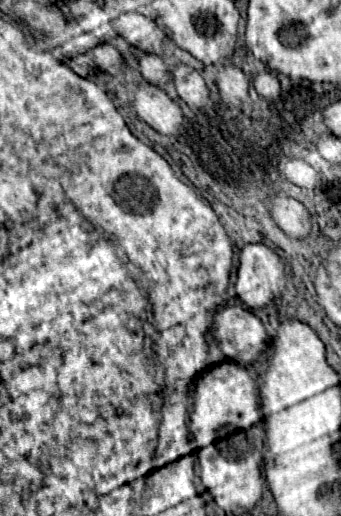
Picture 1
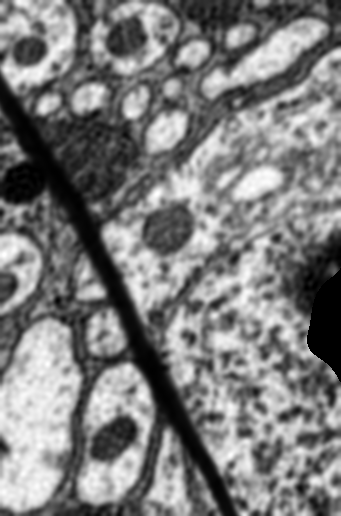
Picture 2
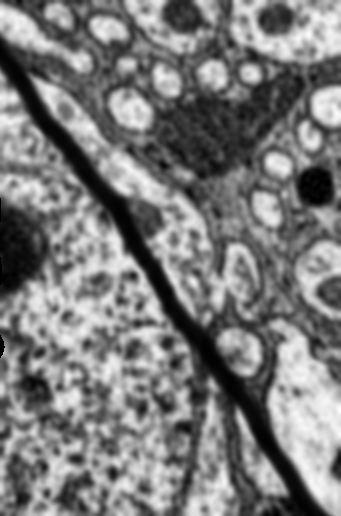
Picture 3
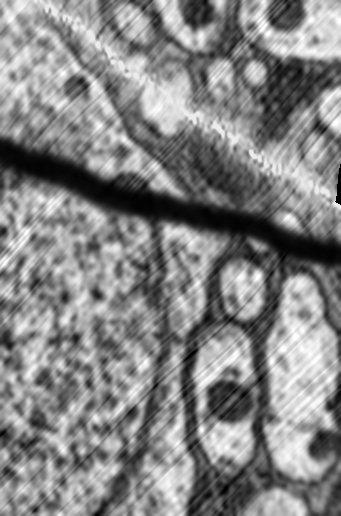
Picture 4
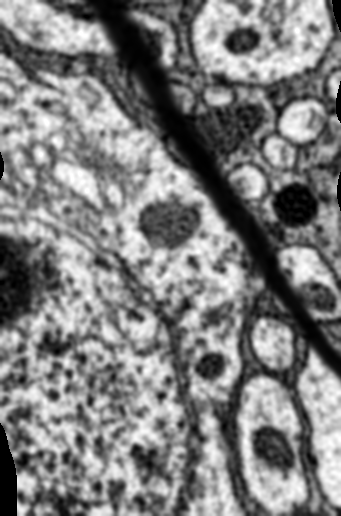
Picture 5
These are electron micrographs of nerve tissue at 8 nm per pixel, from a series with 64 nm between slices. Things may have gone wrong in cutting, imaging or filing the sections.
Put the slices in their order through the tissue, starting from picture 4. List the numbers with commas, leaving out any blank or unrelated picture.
4, 1, 3, 2, 5

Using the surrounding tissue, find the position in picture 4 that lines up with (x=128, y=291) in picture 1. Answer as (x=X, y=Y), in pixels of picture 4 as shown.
(x=135, y=223)

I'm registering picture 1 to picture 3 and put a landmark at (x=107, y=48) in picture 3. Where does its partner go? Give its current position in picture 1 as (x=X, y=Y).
(x=131, y=45)

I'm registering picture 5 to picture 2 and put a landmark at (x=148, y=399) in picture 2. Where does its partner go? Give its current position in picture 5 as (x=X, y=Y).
(x=245, y=414)

